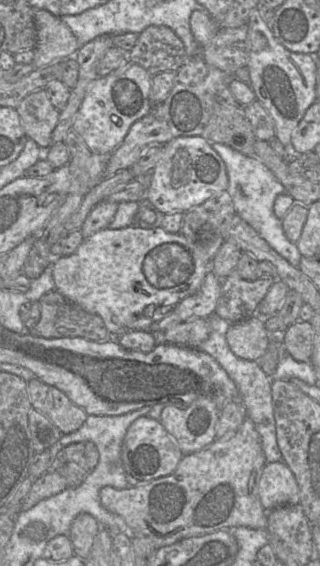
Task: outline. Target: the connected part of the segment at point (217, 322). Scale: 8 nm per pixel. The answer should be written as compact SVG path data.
M216 312L207 319L209 320L210 334L198 349L212 356L236 384L239 399L244 404L247 416L254 423L259 435L266 463L282 462L282 454L276 439L276 424L271 393L272 377L266 375L256 361L241 359L231 351L226 341L226 332L230 326L228 321L218 316Z

